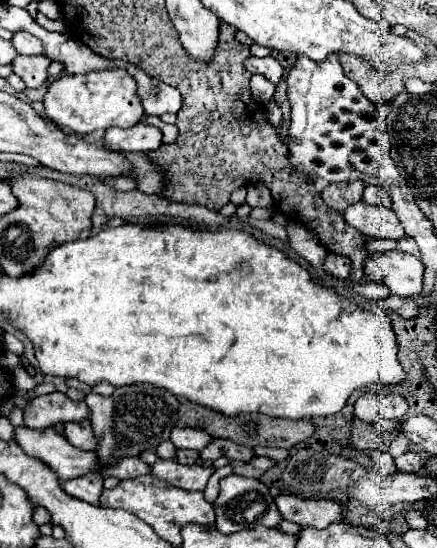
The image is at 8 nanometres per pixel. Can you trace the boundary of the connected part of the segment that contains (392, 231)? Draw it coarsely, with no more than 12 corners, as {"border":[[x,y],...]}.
{"border":[[360,200],[344,220],[370,239],[406,235],[394,210]]}

